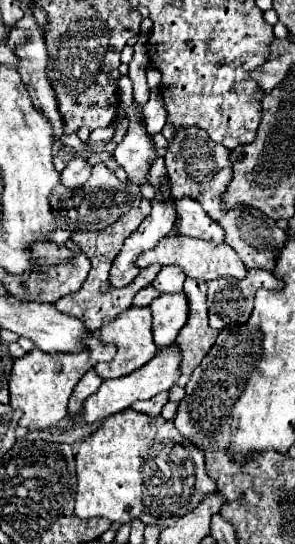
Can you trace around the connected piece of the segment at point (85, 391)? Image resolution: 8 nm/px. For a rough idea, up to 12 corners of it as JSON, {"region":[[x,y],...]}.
{"region":[[90,369],[74,389],[68,415],[80,415],[102,379]]}

